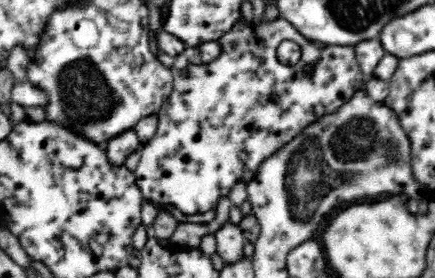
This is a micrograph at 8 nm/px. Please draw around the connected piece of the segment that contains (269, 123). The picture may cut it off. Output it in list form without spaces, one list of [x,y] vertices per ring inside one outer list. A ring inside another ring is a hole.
[[[281,17],[274,21],[265,19],[262,25],[255,25],[254,22],[245,24],[241,19],[234,25],[234,28],[229,33],[226,33],[218,42],[222,45],[222,54],[217,57],[217,59],[214,59],[209,64],[188,64],[181,71],[174,73],[171,93],[169,93],[169,97],[163,101],[163,105],[161,105],[157,113],[159,116],[157,133],[155,133],[155,136],[151,138],[148,143],[144,144],[143,150],[141,151],[141,161],[139,161],[139,165],[134,171],[135,178],[137,178],[136,183],[142,191],[142,196],[155,203],[155,205],[159,207],[159,211],[176,209],[179,210],[180,214],[190,216],[204,214],[214,209],[217,201],[219,201],[221,197],[229,196],[229,191],[231,191],[231,187],[233,187],[235,183],[241,180],[247,183],[251,182],[257,174],[259,165],[262,165],[262,162],[267,159],[267,157],[276,153],[280,148],[283,148],[283,145],[286,145],[291,138],[298,135],[307,125],[311,125],[315,119],[337,111],[337,108],[341,107],[343,103],[347,103],[356,91],[364,89],[364,84],[367,79],[361,71],[361,68],[359,68],[354,46],[341,47],[316,44],[299,35],[299,32],[293,28],[293,24]],[[282,41],[295,41],[295,43],[299,45],[301,56],[295,65],[285,65],[279,62],[277,58],[277,47],[279,47]],[[305,65],[314,65],[313,73],[305,75],[305,73],[303,73]],[[271,93],[277,95],[275,102],[269,100]]]

